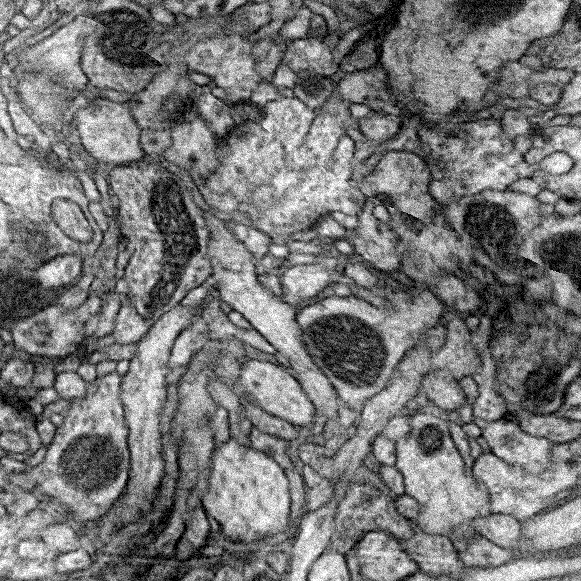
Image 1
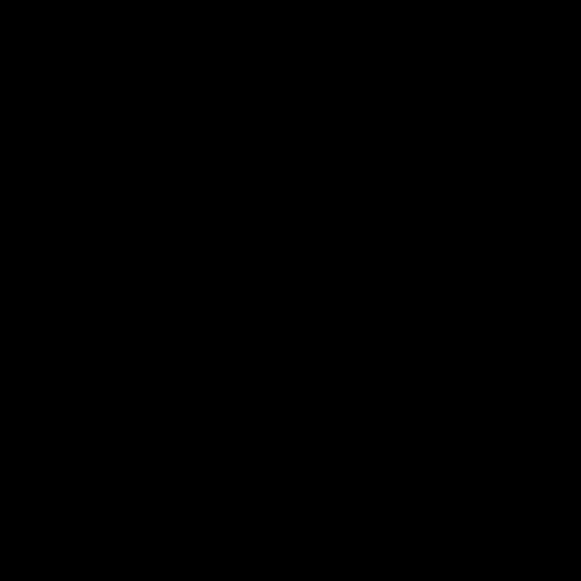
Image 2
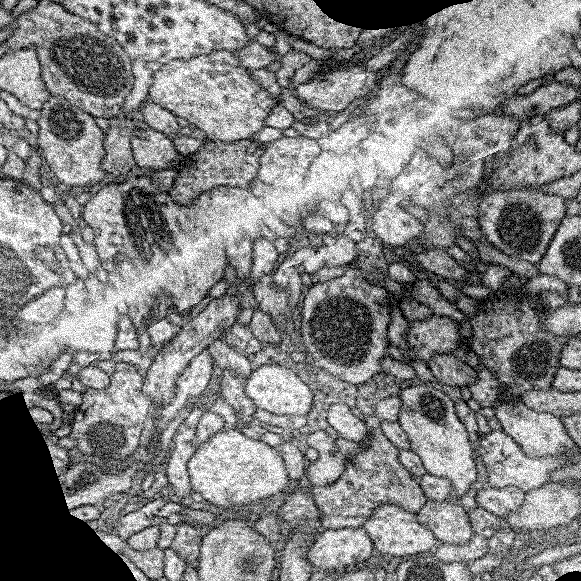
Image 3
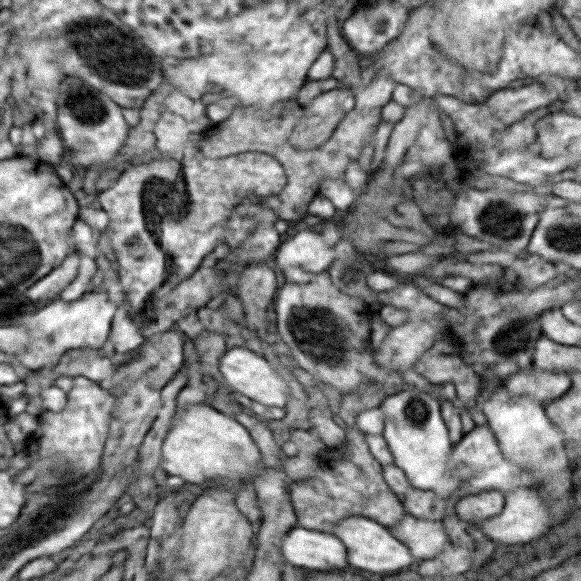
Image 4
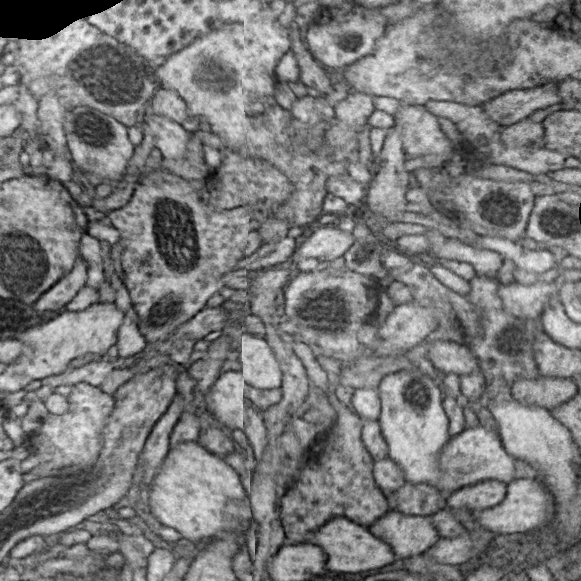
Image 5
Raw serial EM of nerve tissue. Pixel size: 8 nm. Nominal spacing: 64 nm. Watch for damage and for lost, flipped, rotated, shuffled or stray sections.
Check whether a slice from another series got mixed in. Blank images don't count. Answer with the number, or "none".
none

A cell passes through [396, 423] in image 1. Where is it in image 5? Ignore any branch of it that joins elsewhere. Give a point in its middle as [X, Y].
[366, 403]

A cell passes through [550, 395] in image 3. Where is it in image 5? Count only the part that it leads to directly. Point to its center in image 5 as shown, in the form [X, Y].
[541, 394]

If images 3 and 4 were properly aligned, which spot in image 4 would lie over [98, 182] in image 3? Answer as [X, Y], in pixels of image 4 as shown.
[117, 168]

